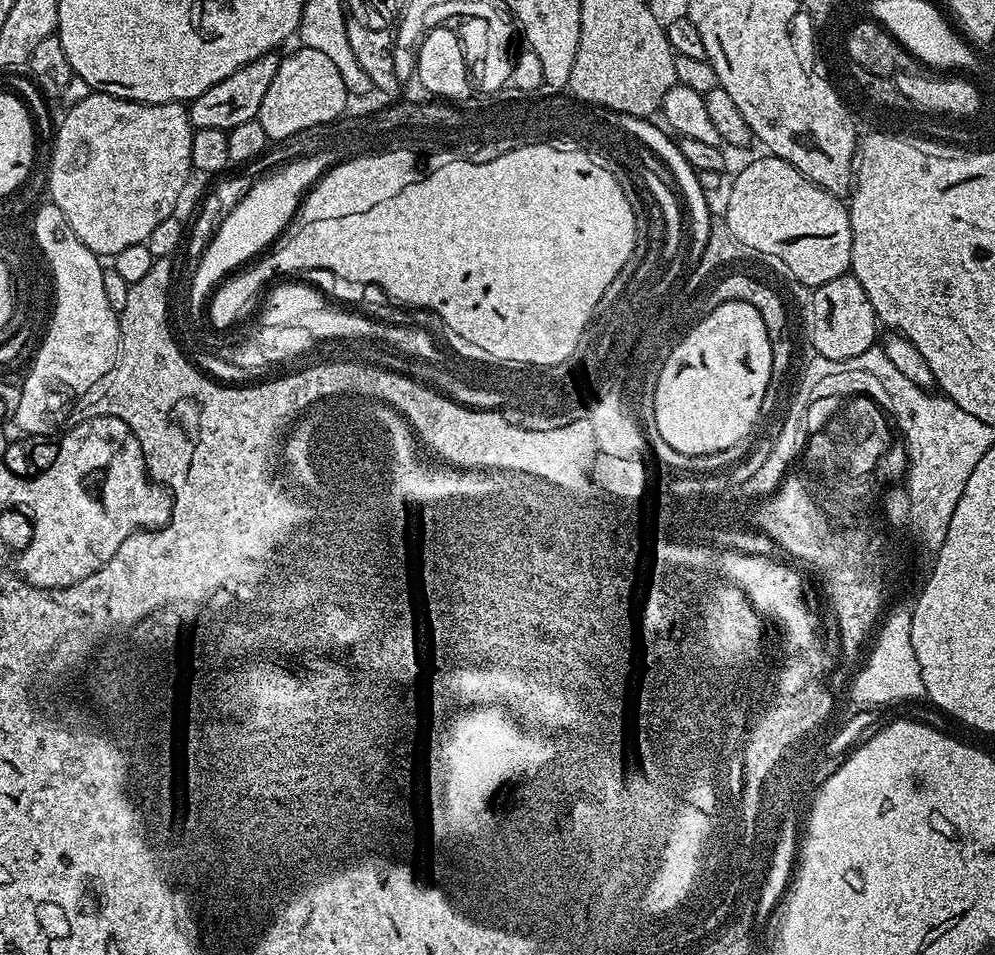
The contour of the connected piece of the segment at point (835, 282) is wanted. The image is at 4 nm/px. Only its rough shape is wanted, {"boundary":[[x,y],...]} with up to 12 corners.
{"boundary":[[856,276],[811,289],[808,340],[837,362],[877,343]]}

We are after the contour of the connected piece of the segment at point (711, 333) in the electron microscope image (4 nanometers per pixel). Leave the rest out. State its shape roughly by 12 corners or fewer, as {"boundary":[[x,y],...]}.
{"boundary":[[746,302],[670,354],[650,413],[682,455],[753,427],[772,341]]}

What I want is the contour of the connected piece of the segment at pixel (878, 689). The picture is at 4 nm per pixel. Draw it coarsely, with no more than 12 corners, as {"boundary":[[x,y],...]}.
{"boundary":[[911,607],[887,609],[857,675],[860,704],[924,696]]}

